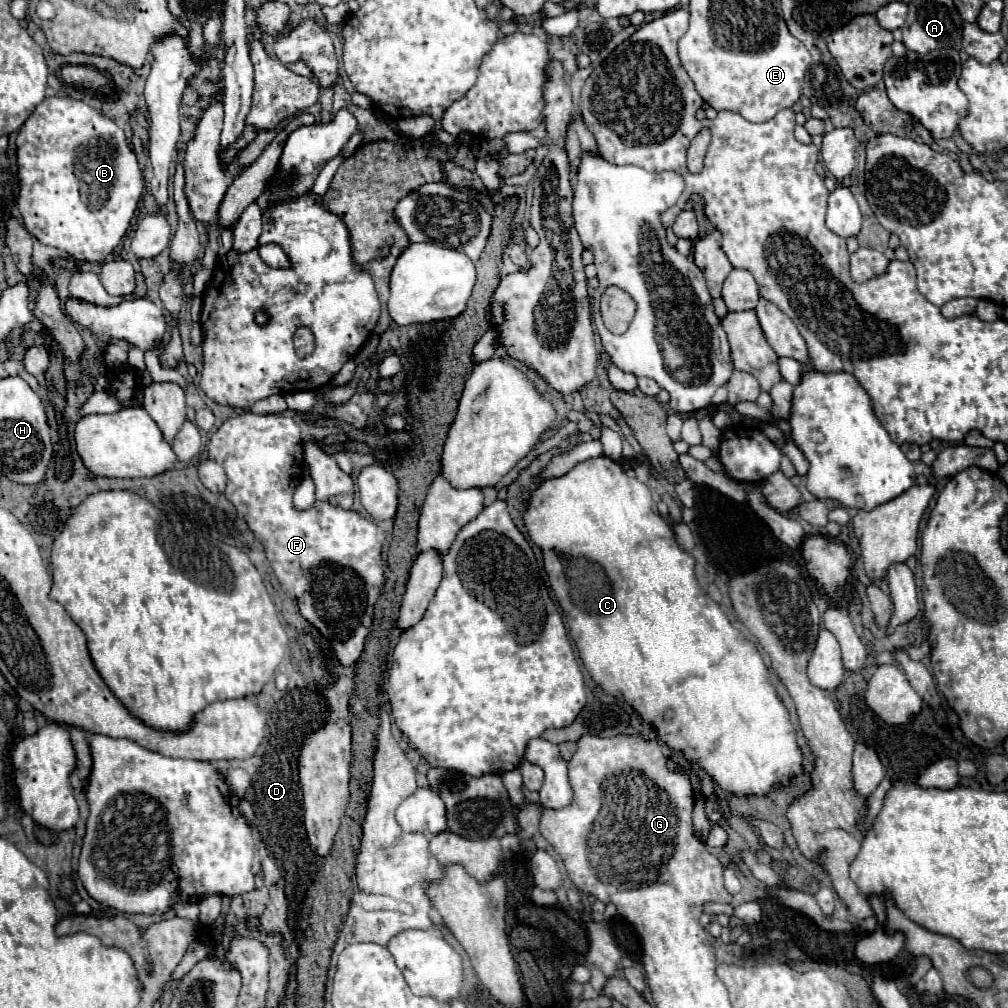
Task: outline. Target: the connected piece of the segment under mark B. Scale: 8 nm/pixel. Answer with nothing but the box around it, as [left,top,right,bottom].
[16,95,144,263]

